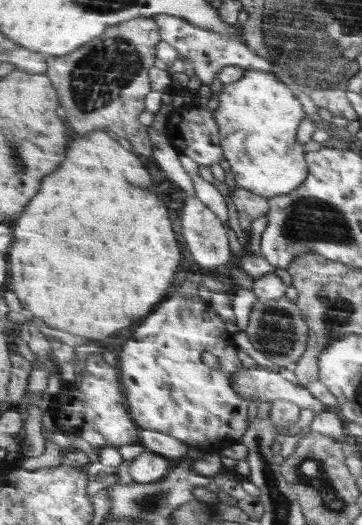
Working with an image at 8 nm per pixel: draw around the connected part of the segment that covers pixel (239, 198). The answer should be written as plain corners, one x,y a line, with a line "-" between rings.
237,185
231,192
231,198
239,214
241,228
243,232
249,234
253,221
265,216
269,211
267,199
253,194
251,191
239,188

